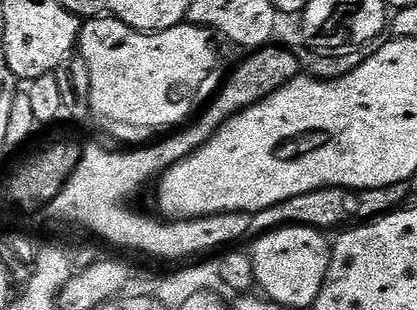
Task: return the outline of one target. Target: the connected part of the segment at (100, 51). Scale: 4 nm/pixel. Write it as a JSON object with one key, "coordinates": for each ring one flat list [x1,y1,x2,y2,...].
{"coordinates":[[95,17,82,24,79,34,79,56,87,63,91,74,89,107,94,118,130,125,133,129,169,129,181,127,194,116,193,104,205,85,205,80,219,65,218,42,212,29,182,23,158,33,142,33,118,21,116,17]]}

